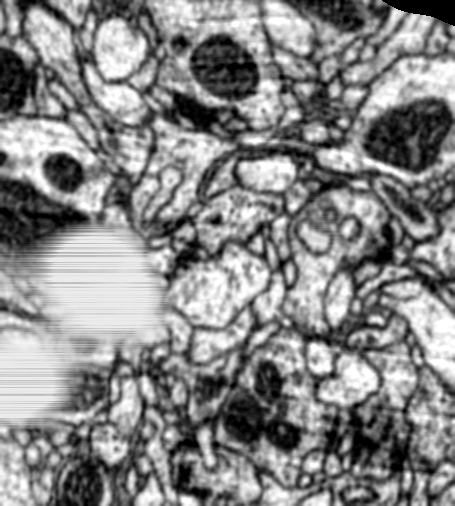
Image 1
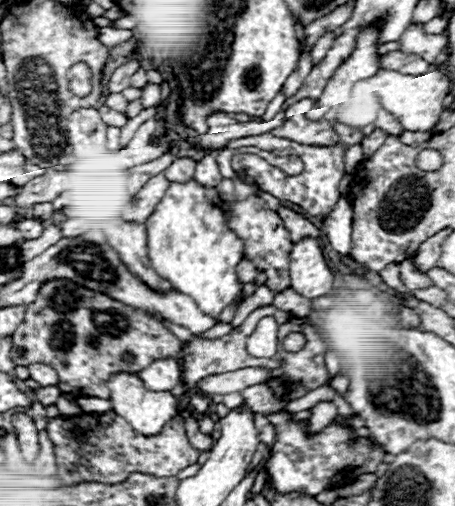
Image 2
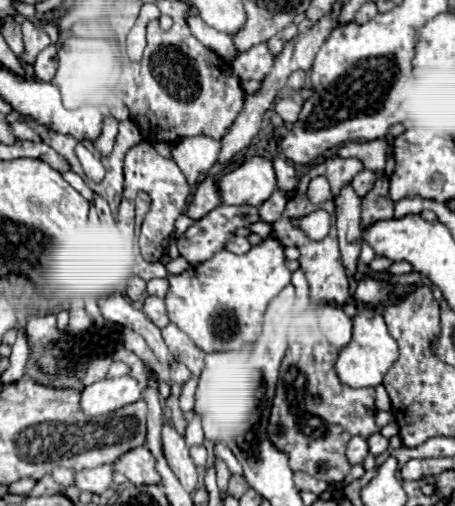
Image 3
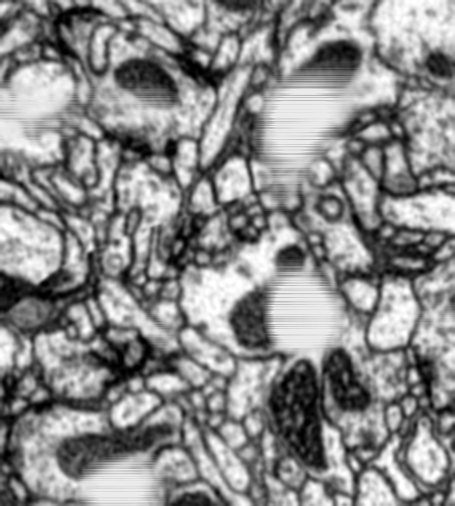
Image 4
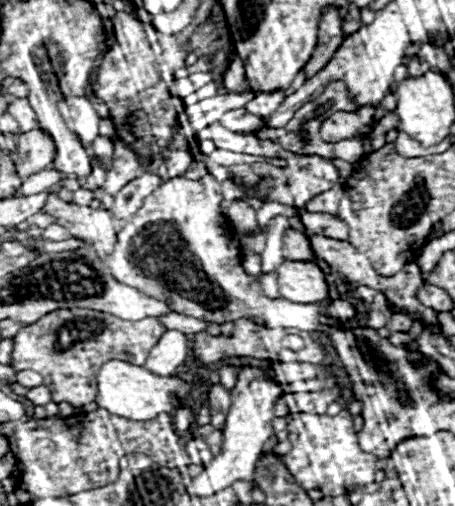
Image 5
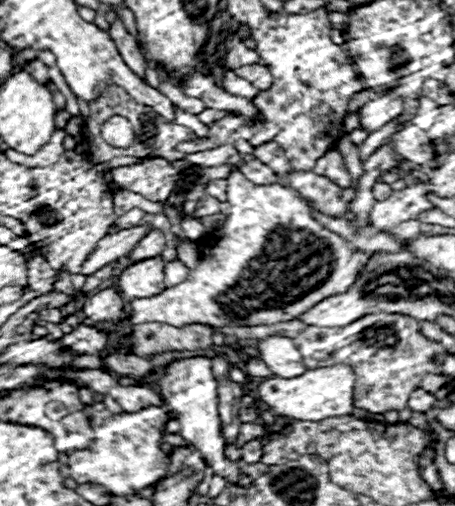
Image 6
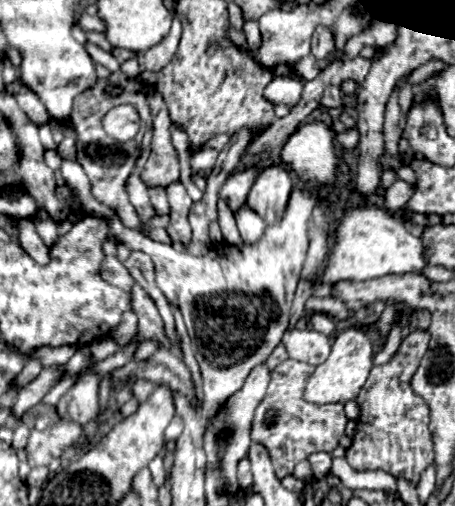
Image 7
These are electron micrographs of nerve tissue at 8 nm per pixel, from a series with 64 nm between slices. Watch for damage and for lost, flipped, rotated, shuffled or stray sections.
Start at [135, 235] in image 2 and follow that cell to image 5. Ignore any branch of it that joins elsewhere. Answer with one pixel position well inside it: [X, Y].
[100, 229]

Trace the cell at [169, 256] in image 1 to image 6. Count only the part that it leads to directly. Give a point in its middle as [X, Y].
[255, 172]

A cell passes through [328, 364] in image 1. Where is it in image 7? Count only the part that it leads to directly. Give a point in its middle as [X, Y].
[307, 346]

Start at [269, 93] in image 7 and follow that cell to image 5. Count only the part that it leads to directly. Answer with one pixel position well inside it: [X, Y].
[377, 320]

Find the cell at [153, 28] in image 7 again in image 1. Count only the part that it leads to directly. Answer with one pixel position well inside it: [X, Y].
[119, 46]

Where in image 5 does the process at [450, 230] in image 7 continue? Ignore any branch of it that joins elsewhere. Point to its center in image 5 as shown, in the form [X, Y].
[282, 492]

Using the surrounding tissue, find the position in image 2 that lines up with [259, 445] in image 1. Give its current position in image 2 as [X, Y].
[45, 318]

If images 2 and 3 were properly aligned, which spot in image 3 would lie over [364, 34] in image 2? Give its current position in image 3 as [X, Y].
[18, 100]

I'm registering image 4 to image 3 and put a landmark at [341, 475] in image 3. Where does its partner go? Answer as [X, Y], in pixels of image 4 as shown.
[385, 442]

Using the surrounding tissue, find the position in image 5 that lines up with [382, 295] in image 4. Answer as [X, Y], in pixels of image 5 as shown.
[155, 381]

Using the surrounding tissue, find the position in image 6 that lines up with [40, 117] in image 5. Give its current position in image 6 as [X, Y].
[414, 119]

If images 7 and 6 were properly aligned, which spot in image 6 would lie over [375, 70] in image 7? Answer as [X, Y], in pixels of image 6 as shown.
[5, 349]

